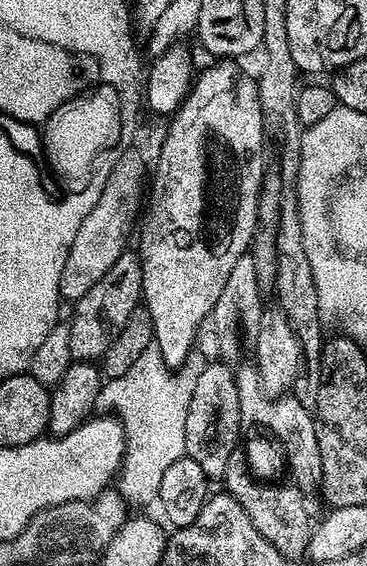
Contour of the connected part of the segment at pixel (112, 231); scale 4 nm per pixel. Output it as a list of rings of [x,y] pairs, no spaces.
[[[128,148],[116,156],[116,162],[111,168],[98,202],[83,219],[78,233],[74,236],[74,242],[71,243],[71,252],[67,255],[62,278],[59,280],[59,292],[63,301],[75,302],[84,297],[102,280],[102,275],[114,266],[114,262],[122,253],[127,251],[130,232],[132,230],[133,233],[140,216],[147,174],[146,160],[138,149]]]

